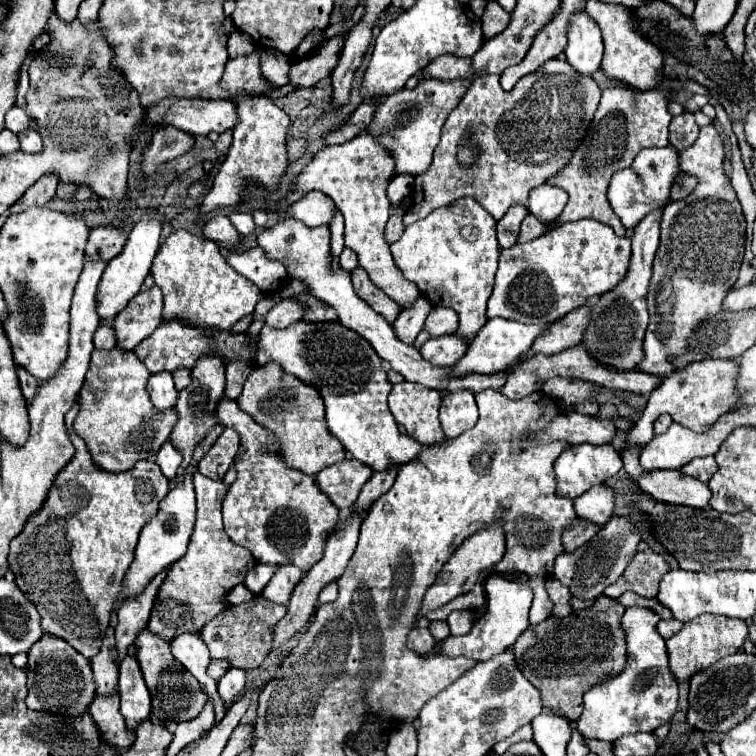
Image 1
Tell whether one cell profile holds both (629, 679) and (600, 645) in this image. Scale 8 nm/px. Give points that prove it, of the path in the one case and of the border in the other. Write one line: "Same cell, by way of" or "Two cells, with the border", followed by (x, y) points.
Two cells, with the border (587, 691), (603, 679), (617, 676), (621, 671), (624, 671), (626, 665), (626, 639), (625, 632), (621, 627), (623, 613)

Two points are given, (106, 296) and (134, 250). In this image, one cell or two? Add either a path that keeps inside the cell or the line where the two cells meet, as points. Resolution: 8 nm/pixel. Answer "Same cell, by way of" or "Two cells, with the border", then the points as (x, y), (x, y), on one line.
Same cell, by way of (112, 299), (129, 288)

